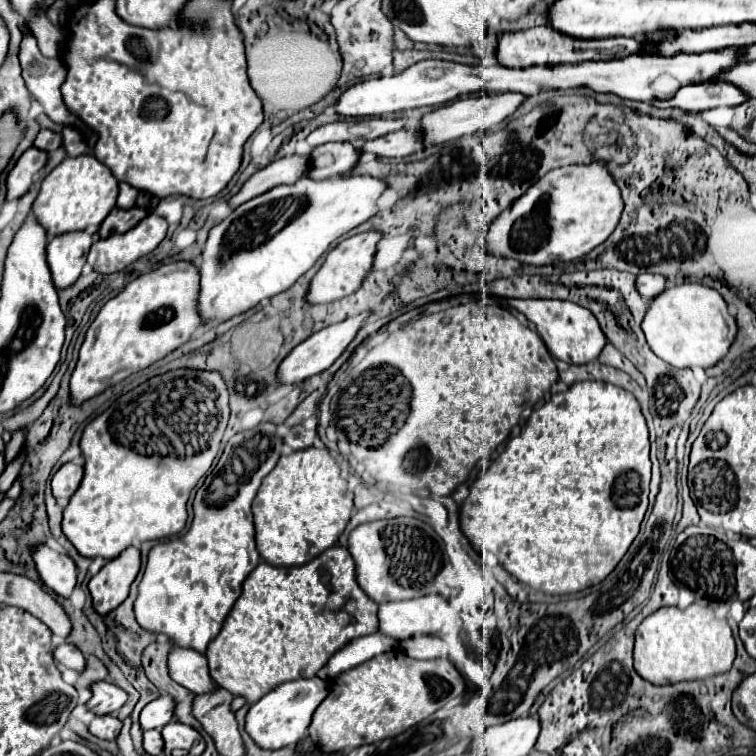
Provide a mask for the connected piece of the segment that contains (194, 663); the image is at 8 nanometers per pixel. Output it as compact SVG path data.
M175 645L169 653L167 667L169 667L169 677L193 693L207 693L215 687L207 669L205 655L195 649L185 649Z

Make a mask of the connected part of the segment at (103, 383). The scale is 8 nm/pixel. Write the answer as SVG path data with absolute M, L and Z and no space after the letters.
M191 261L165 263L109 299L87 329L79 359L71 375L71 397L87 401L125 377L149 367L167 353L187 343L205 323L197 311L199 269Z

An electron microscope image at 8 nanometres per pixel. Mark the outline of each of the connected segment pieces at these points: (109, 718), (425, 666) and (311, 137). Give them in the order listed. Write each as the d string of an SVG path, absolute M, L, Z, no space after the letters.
M103 715L103 717L95 717L95 719L91 721L89 731L91 731L95 737L99 737L99 739L109 739L109 741L113 741L113 739L119 735L121 727L123 727L123 723L121 723L117 717L113 717L113 715Z
M393 649L341 673L325 701L315 709L309 735L325 753L355 749L395 737L433 715L453 697L461 695L465 679L449 659L417 661Z
M335 121L335 123L327 123L319 129L315 129L313 133L309 133L307 143L311 147L315 147L315 145L329 143L329 141L343 141L343 135L351 135L349 133L349 123L347 121Z

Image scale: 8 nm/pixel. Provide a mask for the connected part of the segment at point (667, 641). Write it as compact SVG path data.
M682 585L681 591L683 609L678 606L659 609L639 625L635 635L635 671L653 685L669 685L721 675L731 669L735 659L735 641L730 625L733 622L739 625L743 619L746 612L743 602L735 599L729 605L727 615L718 617L715 609L695 603L691 589Z

